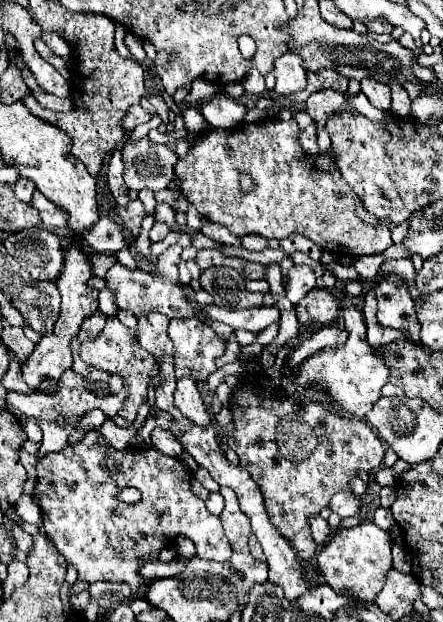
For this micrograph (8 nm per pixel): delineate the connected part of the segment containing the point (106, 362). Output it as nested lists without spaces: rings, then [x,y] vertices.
[[[108,318],[106,328],[100,332],[100,336],[96,340],[88,340],[84,344],[80,344],[78,356],[96,368],[102,368],[110,374],[120,374],[124,378],[124,386],[130,392],[130,398],[126,400],[126,406],[120,410],[122,418],[136,418],[138,408],[142,406],[146,394],[148,394],[148,382],[152,380],[154,386],[158,386],[158,366],[152,358],[152,354],[148,354],[136,340],[134,340],[134,332],[130,328],[126,328],[118,318]]]

